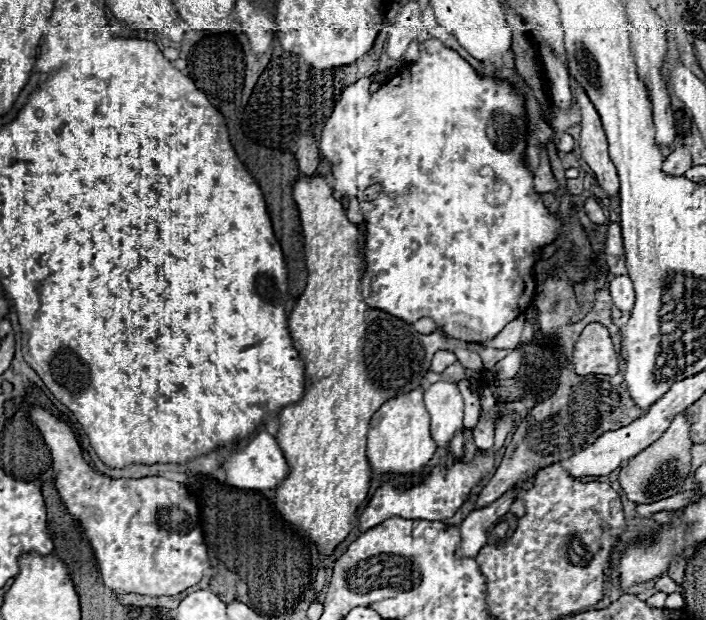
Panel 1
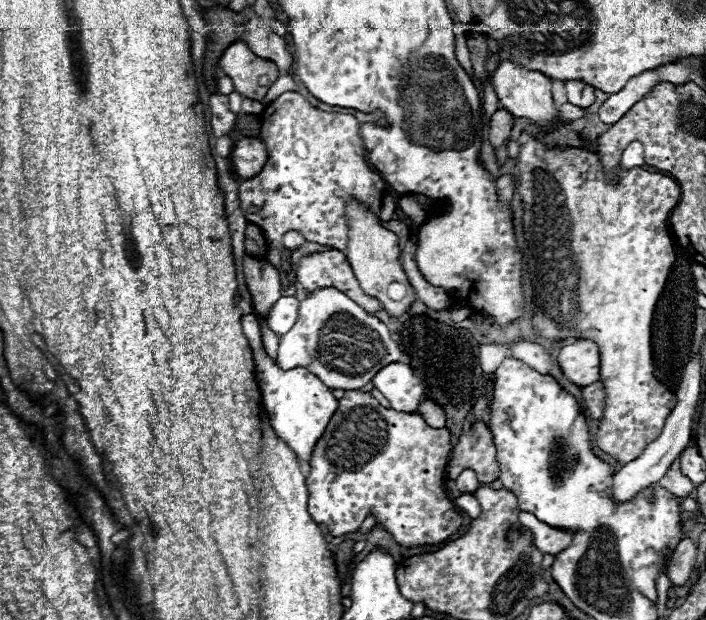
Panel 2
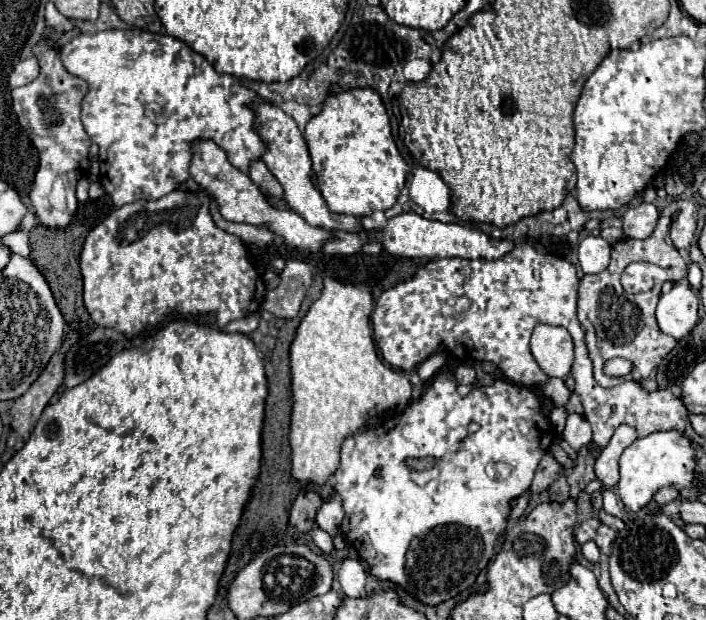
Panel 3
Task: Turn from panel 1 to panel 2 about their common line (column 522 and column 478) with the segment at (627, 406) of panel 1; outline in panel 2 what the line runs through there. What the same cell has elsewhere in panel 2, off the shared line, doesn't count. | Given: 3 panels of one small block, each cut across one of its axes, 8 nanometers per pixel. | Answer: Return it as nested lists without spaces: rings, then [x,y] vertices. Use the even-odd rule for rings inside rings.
[[[476,422],[468,432],[460,434],[446,466],[446,478],[454,480],[464,468],[472,468],[484,484],[494,482],[500,474],[494,438],[486,422]]]

